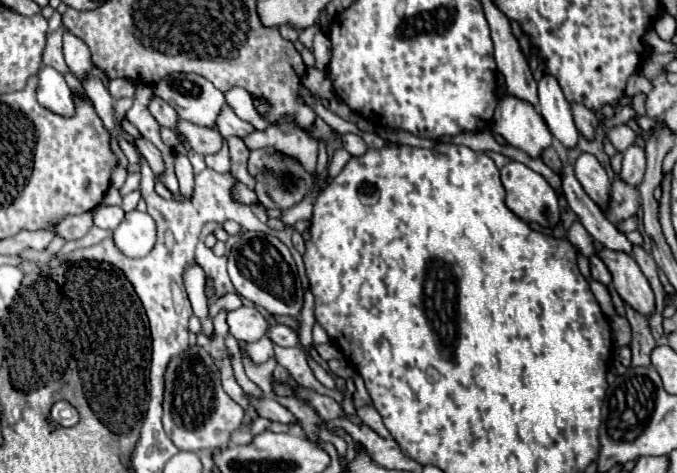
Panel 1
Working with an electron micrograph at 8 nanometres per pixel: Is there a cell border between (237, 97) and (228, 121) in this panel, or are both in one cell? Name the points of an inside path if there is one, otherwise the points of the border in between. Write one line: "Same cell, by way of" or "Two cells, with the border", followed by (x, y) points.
Two cells, with the border (227, 104), (243, 121), (252, 124), (252, 126), (256, 128), (256, 131)

